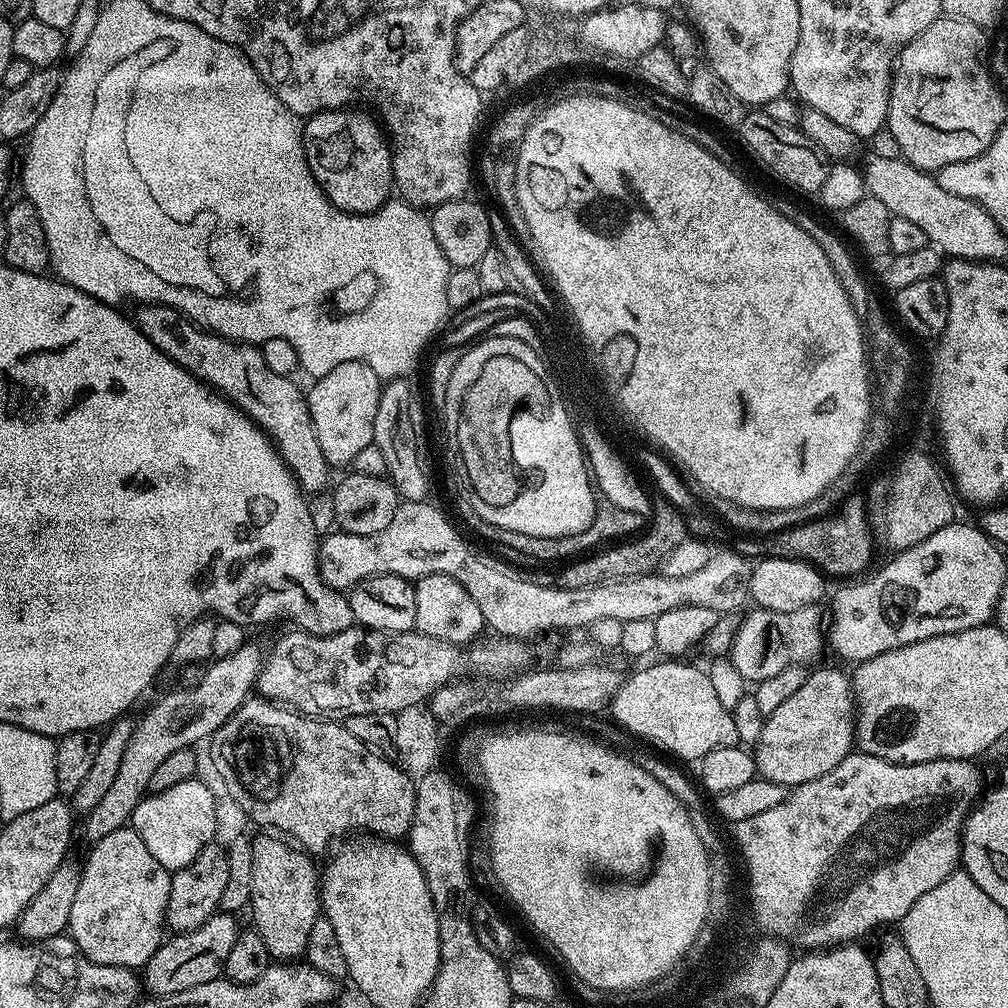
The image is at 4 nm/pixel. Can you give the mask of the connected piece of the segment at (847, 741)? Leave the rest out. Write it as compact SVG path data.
M820 668L817 672L814 670L808 672L806 682L802 682L802 687L796 693L786 698L786 702L782 702L782 706L778 706L778 710L774 710L774 714L767 716L764 722L764 728L761 736L757 738L754 745L754 755L756 757L756 770L763 779L770 782L778 782L785 786L795 786L805 784L814 778L822 778L822 774L826 774L830 770L834 770L834 766L838 766L838 762L842 762L842 758L846 758L854 748L854 697L852 695L852 685L847 675L843 676L836 668Z

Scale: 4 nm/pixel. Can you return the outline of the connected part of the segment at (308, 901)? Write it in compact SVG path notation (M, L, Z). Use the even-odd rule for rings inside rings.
M276 834L260 836L251 841L254 854L254 878L250 913L254 931L266 942L269 957L276 962L296 962L304 956L310 929L322 914L320 903L321 877L307 851L299 852L287 839Z

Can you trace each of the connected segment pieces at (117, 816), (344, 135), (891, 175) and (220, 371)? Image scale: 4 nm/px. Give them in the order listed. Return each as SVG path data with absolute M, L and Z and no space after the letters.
M245 646L230 658L216 660L205 671L202 682L193 688L184 688L180 692L172 692L164 696L144 717L135 721L132 737L126 746L126 754L122 754L122 762L110 790L86 814L88 820L89 841L95 842L106 838L106 834L114 834L114 830L125 827L131 821L134 810L149 795L150 777L154 770L170 758L170 754L178 754L178 750L192 748L199 740L207 741L221 726L242 707L245 700L256 685L260 672L262 652L252 646Z
M360 110L320 112L317 116L307 117L304 153L329 202L338 206L338 210L362 216L378 212L388 203L394 192L394 181L392 150L381 125L367 111L356 111Z
M869 155L867 159L862 164L867 195L878 198L893 216L915 222L922 234L926 234L931 247L940 249L945 257L957 260L1000 262L1005 259L1006 234L983 206L973 200L958 198L958 194L950 194L950 190L942 190L935 175L915 168L903 158L895 160Z
M141 303L134 315L134 323L162 354L166 354L178 366L199 377L210 388L228 397L241 411L274 441L280 456L292 469L296 483L305 493L320 492L328 484L330 465L318 446L318 434L314 434L314 422L310 418L307 395L294 382L292 376L274 374L266 366L259 347L228 340L193 324L183 312L165 304Z

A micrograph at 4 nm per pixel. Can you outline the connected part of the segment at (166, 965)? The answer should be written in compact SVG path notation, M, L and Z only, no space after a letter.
M217 914L194 930L169 935L143 966L143 991L152 998L169 996L190 990L190 986L202 986L202 982L221 979L224 963L230 958L230 950L238 935L236 920L232 914Z

